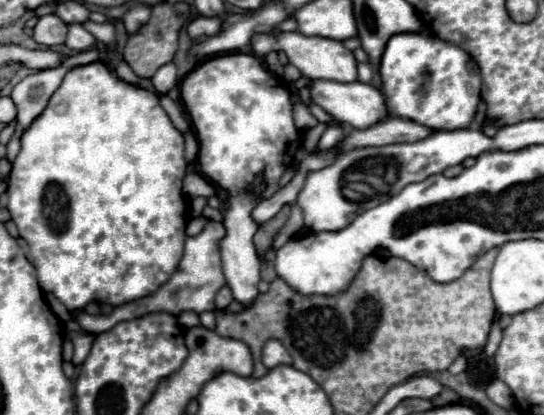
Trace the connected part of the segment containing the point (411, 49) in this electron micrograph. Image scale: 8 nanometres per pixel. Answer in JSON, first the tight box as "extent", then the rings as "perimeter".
{"extent":[378,31,480,131],"perimeter":[[[428,31],[394,35],[386,45],[378,73],[382,83],[380,91],[384,93],[386,105],[392,115],[416,121],[438,131],[466,129],[474,121],[476,107],[480,103],[480,71],[470,55],[460,47],[454,47],[454,43],[442,43],[442,39],[434,39]]]}

